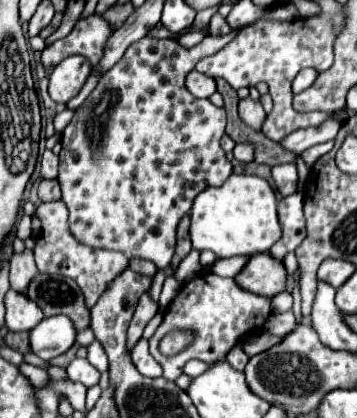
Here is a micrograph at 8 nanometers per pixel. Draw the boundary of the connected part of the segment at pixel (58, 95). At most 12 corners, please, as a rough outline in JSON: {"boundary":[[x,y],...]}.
{"boundary":[[63,59],[49,77],[51,99],[65,105],[81,91],[91,63]]}

